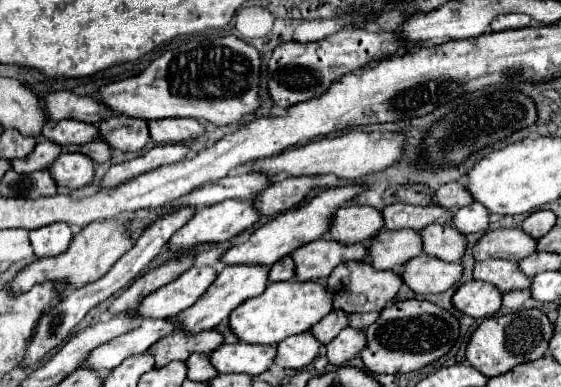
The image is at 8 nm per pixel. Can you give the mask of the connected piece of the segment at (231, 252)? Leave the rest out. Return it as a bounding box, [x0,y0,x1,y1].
[221,186,361,266]

